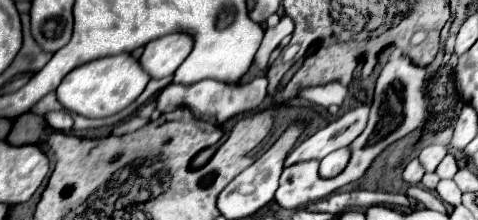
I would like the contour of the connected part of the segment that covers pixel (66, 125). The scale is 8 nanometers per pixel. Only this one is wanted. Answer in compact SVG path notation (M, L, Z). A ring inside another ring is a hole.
M48 111L48 113L44 113L44 119L46 119L46 123L48 123L50 127L60 129L60 131L68 131L68 129L72 129L72 125L74 125L72 115L66 113L66 111Z

